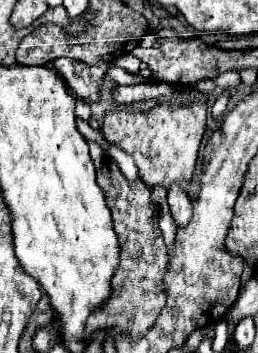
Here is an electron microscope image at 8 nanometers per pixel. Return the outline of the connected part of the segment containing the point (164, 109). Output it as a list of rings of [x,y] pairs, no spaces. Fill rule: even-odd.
[[[163,102],[155,108],[151,108],[147,114],[139,116],[137,122],[129,120],[127,110],[109,112],[103,122],[103,136],[107,142],[119,146],[127,154],[133,156],[135,166],[139,170],[139,178],[149,186],[171,186],[179,184],[183,188],[189,188],[189,180],[195,170],[199,144],[205,134],[205,116],[207,116],[207,104],[205,102],[193,102],[183,106],[173,106],[169,102]],[[131,128],[135,128],[135,136],[131,134]]]

